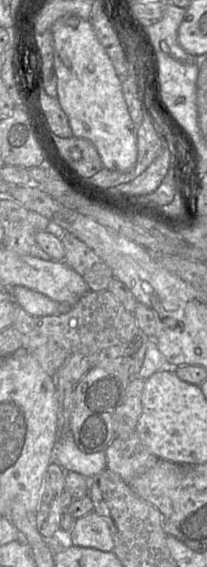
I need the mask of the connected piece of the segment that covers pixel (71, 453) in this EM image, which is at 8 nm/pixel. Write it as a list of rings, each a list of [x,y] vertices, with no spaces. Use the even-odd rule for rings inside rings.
[[[57,428],[57,449],[54,455],[54,462],[60,464],[66,471],[74,471],[85,477],[92,477],[101,471],[106,469],[106,455],[104,451],[95,453],[83,452],[75,443],[71,430],[68,430],[64,436],[58,440],[58,428]]]

